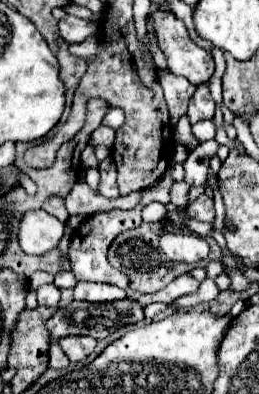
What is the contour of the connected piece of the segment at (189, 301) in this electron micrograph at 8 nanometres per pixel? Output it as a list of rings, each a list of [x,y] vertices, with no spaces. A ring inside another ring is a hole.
[[[206,277],[194,293],[184,295],[184,297],[176,299],[176,301],[174,301],[174,305],[176,305],[176,307],[196,307],[196,305],[200,305],[200,303],[212,301],[214,297],[216,297],[216,283],[214,279]]]

